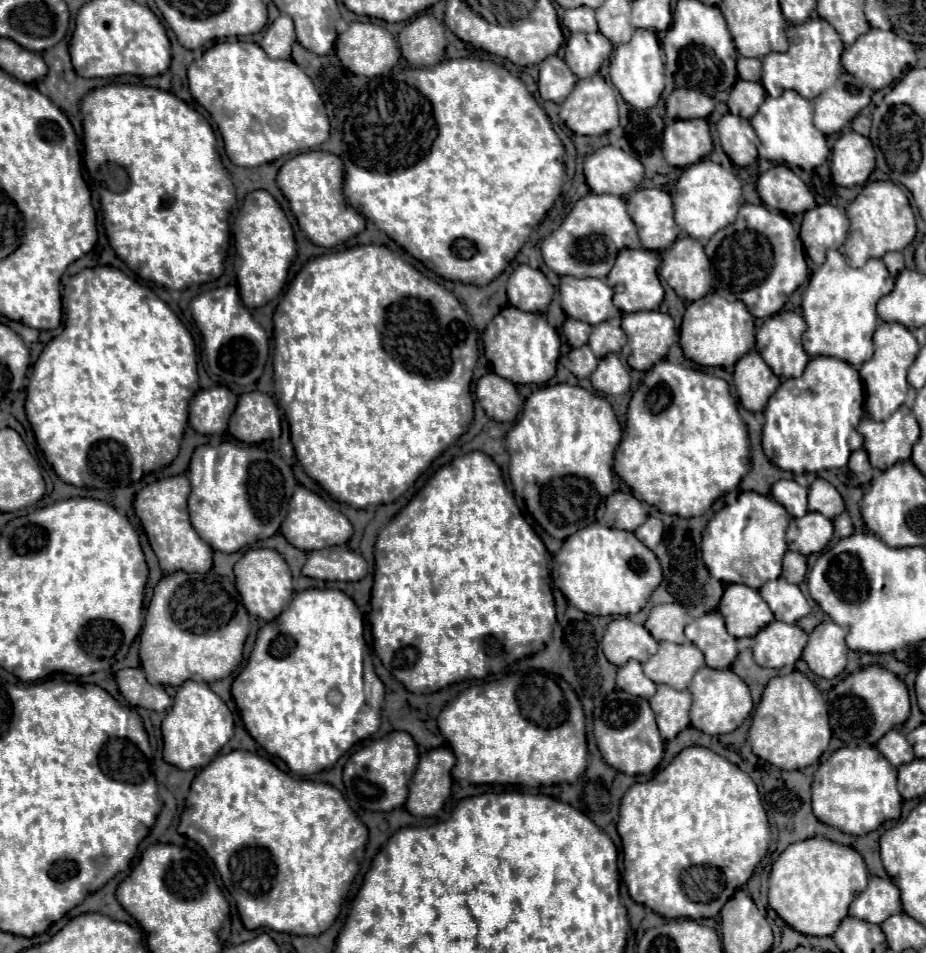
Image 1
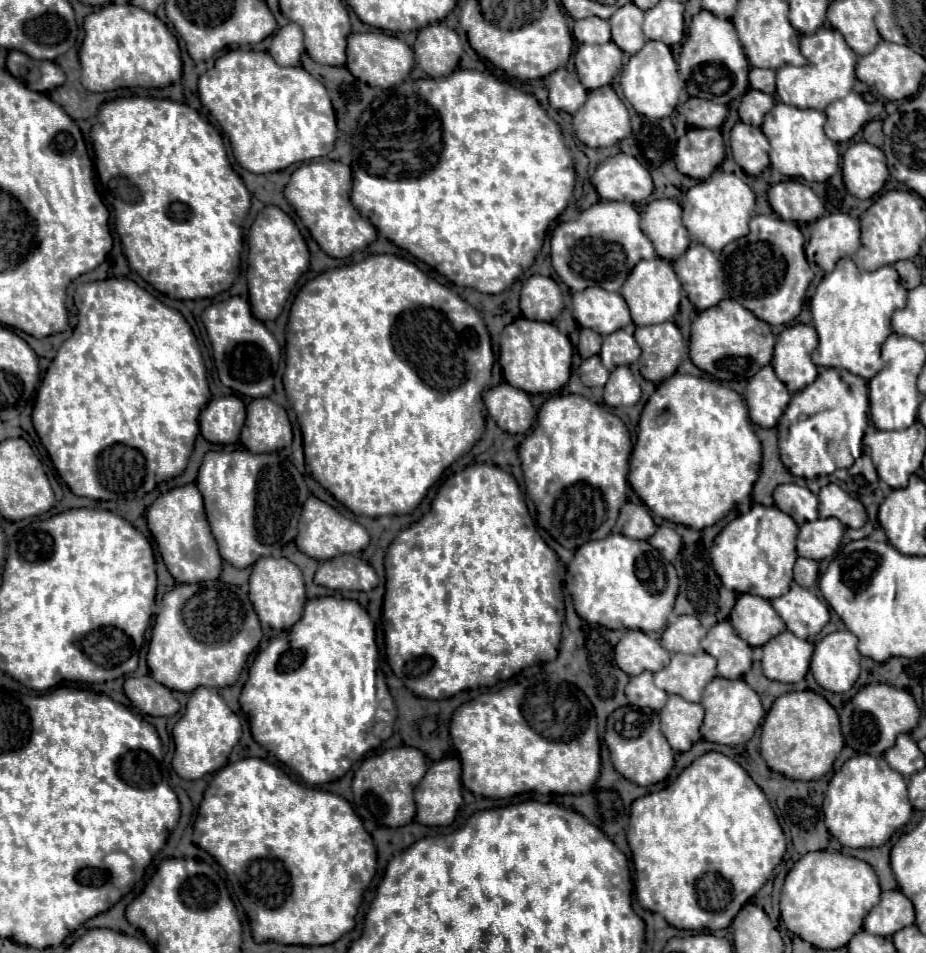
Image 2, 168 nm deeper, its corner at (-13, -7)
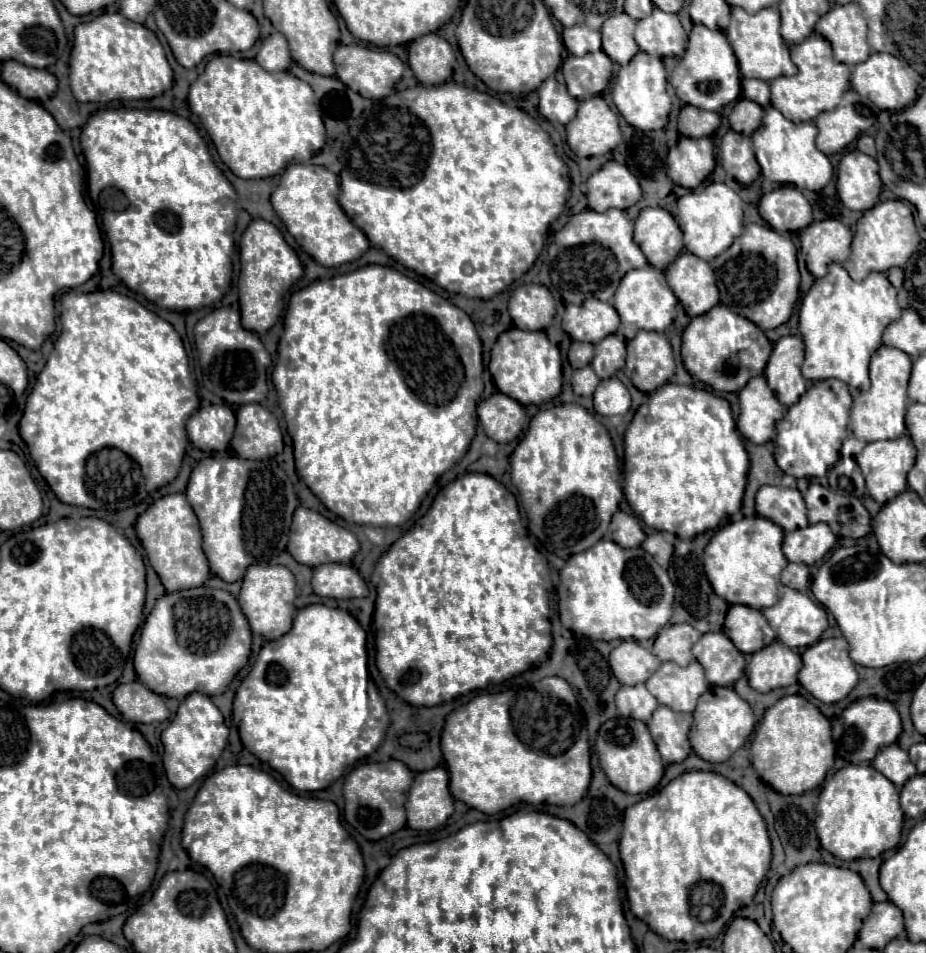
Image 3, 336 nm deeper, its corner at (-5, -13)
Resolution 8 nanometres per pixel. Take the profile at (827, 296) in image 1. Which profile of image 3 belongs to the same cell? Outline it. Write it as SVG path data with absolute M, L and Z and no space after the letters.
M831 264L825 278L815 280L811 290L805 294L799 306L799 332L805 344L801 372L807 380L819 382L837 378L849 388L869 388L869 358L881 346L881 334L889 322L901 316L897 290L891 286L887 276L883 272L871 272L869 276L869 280L853 282L843 266Z

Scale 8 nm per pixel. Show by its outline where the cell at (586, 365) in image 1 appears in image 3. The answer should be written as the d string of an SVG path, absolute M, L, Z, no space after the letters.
M585 366L585 368L579 368L573 372L573 378L571 378L571 384L573 384L573 392L575 394L581 394L581 396L591 396L599 384L599 378L597 374L593 372L591 366Z

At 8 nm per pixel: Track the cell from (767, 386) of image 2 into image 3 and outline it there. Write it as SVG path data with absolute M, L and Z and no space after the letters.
M763 376L751 378L739 392L737 430L753 444L765 444L775 436L775 424L783 418L785 406L777 402Z

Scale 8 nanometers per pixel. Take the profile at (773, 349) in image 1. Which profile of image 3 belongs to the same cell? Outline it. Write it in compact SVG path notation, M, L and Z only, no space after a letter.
M785 336L781 338L765 368L765 378L777 394L777 400L783 406L791 406L805 394L807 384L801 376L801 364L803 364L803 340L797 336Z

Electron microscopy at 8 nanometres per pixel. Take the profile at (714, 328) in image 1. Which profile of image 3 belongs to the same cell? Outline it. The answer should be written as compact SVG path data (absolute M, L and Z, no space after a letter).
M723 304L693 318L682 334L681 356L687 372L717 392L741 392L749 378L763 374L771 350L771 342L753 322Z

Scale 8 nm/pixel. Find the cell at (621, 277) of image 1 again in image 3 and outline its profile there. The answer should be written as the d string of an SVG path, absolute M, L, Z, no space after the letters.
M645 266L645 268L637 268L637 270L631 270L629 274L625 274L625 278L621 280L621 284L615 292L613 306L621 318L621 326L625 328L625 332L621 332L621 334L627 340L631 340L637 330L665 332L667 326L671 326L671 322L675 318L677 298L669 290L669 286L665 282L665 274L653 266Z

